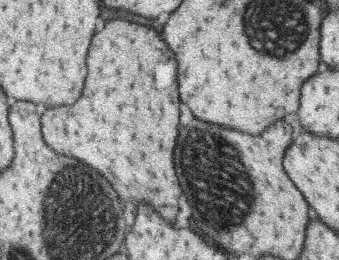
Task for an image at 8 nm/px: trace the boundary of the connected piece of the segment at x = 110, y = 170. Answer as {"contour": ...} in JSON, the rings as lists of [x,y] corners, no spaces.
{"contour":[[[116,19],[116,21],[110,21],[104,31],[96,33],[92,37],[92,45],[90,45],[90,51],[88,51],[88,79],[86,79],[86,89],[84,89],[84,95],[80,97],[80,101],[76,101],[74,105],[70,107],[54,107],[54,109],[48,109],[44,115],[42,115],[42,133],[44,133],[44,139],[46,139],[46,145],[50,149],[54,149],[56,153],[60,155],[70,155],[70,157],[76,157],[80,159],[82,163],[94,167],[100,175],[106,177],[106,181],[110,181],[110,185],[118,191],[120,199],[122,201],[134,201],[134,205],[138,207],[140,203],[148,203],[156,209],[156,213],[160,213],[166,221],[174,223],[176,221],[176,213],[178,213],[178,199],[182,195],[180,191],[180,183],[178,183],[178,177],[176,177],[176,171],[174,171],[174,147],[176,147],[176,137],[178,137],[178,115],[180,115],[180,101],[178,101],[178,81],[176,81],[176,59],[174,59],[174,53],[170,51],[170,47],[160,39],[160,35],[150,29],[150,27],[144,27],[144,25],[136,25],[136,23],[130,23],[130,21],[122,21],[122,19]]]}

